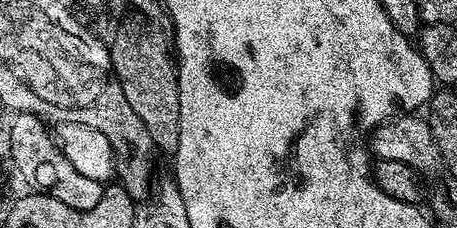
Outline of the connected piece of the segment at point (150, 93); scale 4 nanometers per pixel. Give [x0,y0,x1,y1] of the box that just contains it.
[110,16,180,156]

